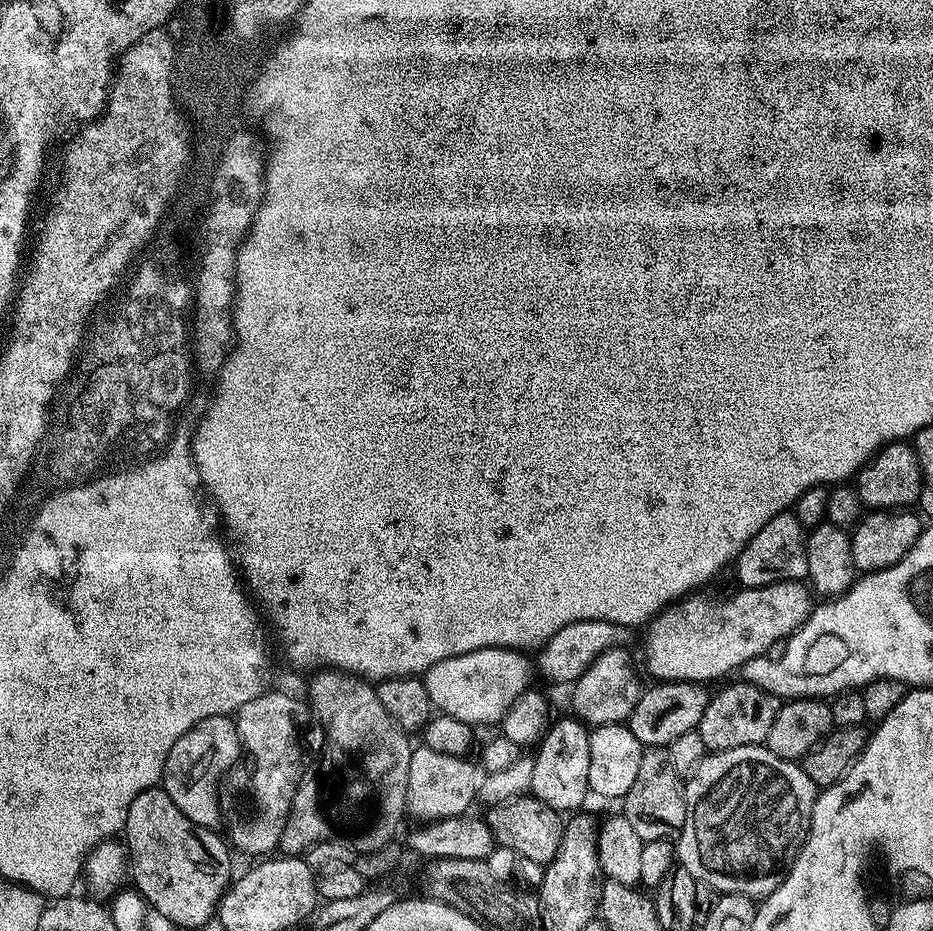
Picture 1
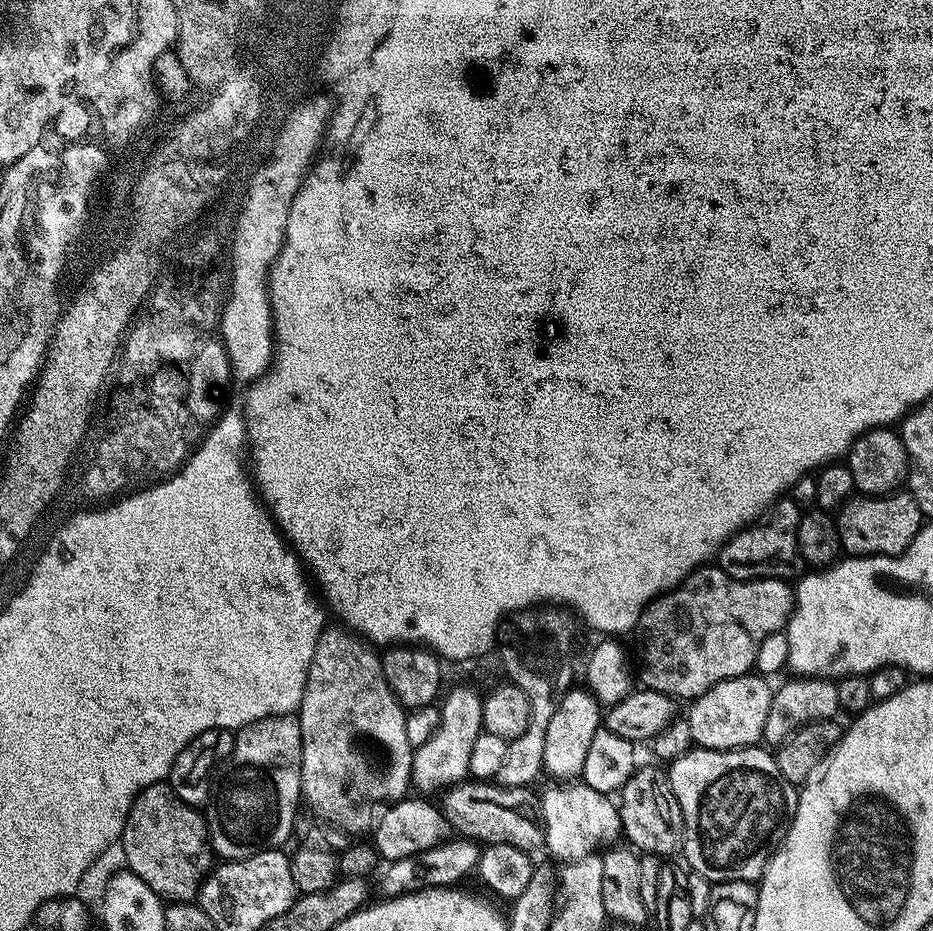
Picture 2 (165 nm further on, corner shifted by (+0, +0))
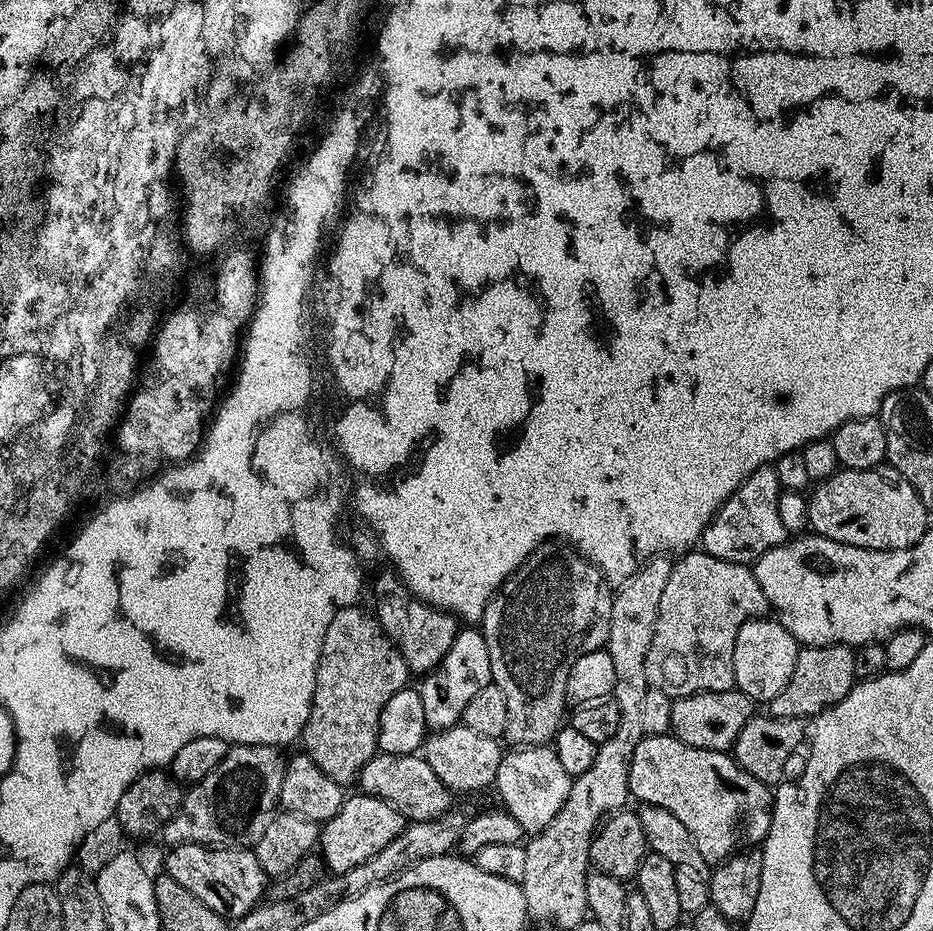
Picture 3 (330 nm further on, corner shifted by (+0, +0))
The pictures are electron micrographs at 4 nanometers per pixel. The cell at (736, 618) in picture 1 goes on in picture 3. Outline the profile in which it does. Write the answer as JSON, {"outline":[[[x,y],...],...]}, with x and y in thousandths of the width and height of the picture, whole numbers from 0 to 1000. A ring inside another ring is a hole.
{"outline":[[[753,591],[734,592],[721,605],[714,634],[710,634],[710,647],[705,647],[703,680],[697,685],[697,698],[692,698],[696,739],[704,739],[719,750],[743,748],[749,743],[786,742],[789,737],[787,685],[791,685],[791,677],[795,677],[798,668],[816,665],[824,653],[821,638],[817,638],[817,629],[812,629],[810,615],[803,607],[778,604]]]}

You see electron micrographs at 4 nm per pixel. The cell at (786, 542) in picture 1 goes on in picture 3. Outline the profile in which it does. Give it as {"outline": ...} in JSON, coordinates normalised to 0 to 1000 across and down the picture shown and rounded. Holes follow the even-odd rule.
{"outline":[[[831,502],[814,503],[804,508],[763,553],[752,577],[753,592],[778,604],[805,607],[817,595],[841,583],[847,574],[842,565],[838,565],[838,555],[834,552],[837,527]]]}

